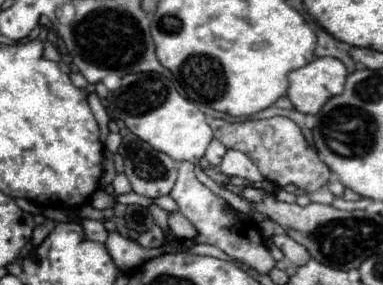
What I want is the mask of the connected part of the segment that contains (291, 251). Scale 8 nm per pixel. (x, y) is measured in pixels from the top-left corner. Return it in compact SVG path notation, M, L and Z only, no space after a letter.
M274 234L272 236L272 242L284 252L284 256L294 262L296 266L302 266L310 260L310 254L308 250L304 250L304 246L300 246L296 240L288 238L288 234Z

